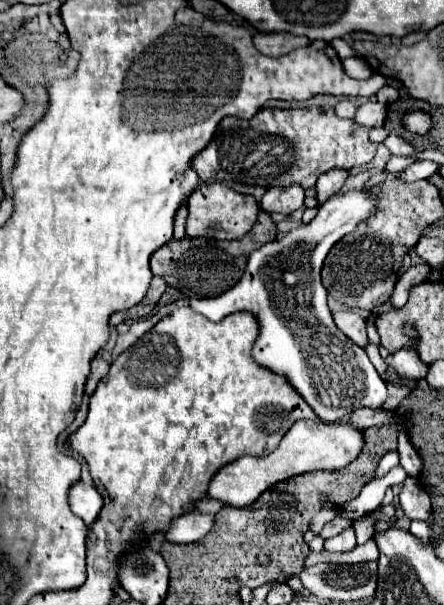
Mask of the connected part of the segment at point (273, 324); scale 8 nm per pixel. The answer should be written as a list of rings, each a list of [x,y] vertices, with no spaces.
[[[373,188],[335,194],[319,206],[319,214],[309,224],[253,250],[245,274],[225,294],[189,300],[189,306],[209,320],[241,310],[257,314],[261,330],[253,346],[253,358],[261,366],[283,374],[323,422],[337,422],[355,408],[379,408],[387,398],[387,386],[365,350],[349,340],[347,354],[347,336],[335,326],[327,308],[327,290],[321,284],[321,266],[329,250],[375,214],[377,200]]]

